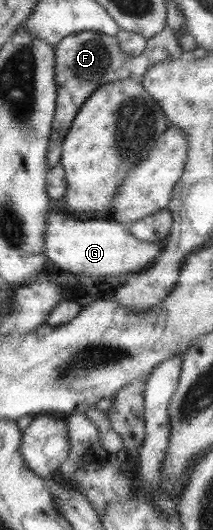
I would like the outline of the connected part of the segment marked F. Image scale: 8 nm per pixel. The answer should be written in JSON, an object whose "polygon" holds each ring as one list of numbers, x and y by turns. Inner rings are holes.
{"polygon":[[166,26,154,39,148,41,146,49,136,59,126,55,120,49,116,36,106,35,102,32,81,31,63,37,55,46,56,67,54,67,54,73,58,91,56,91,56,109,54,121,52,121,53,131,50,133,50,143,48,143,46,155,48,167,53,168,60,164,64,137,68,135,80,106,98,87,122,79,133,77,140,79,156,61,182,57,184,51,178,42,180,36,181,33]]}

